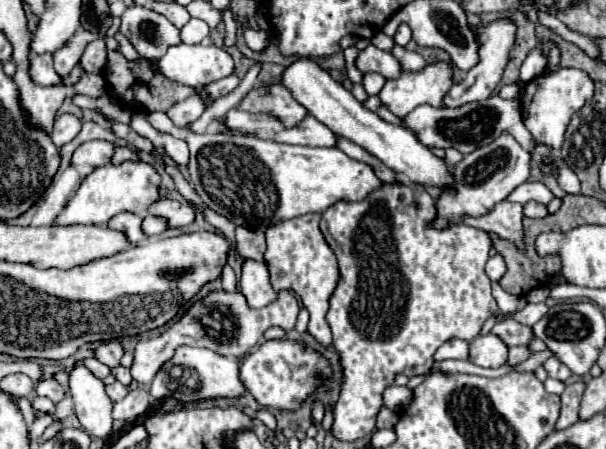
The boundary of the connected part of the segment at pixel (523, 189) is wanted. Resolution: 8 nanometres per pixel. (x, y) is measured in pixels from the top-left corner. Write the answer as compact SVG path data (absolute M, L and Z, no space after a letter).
M526 181L526 183L518 185L518 187L508 195L508 201L516 201L516 203L522 203L522 205L528 203L528 201L538 201L538 203L548 205L552 197L554 197L554 195L552 195L542 183L530 183L530 181Z

